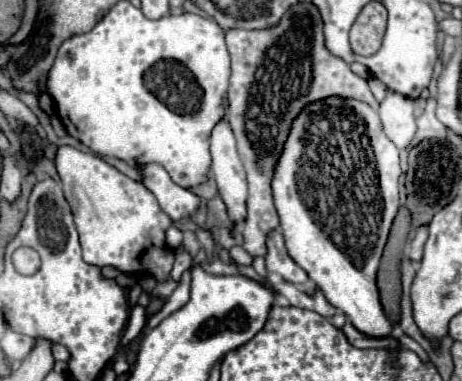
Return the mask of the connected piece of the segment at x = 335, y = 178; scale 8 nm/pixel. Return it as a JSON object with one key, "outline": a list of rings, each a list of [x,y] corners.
{"outline":[[[319,100],[317,104],[309,104],[309,108],[305,108],[305,112],[301,112],[301,116],[297,116],[297,120],[293,120],[291,124],[291,132],[289,132],[289,140],[285,142],[285,152],[281,154],[281,160],[277,164],[277,172],[273,176],[273,198],[275,198],[275,208],[279,212],[281,218],[281,230],[285,236],[285,246],[289,256],[309,274],[309,278],[317,284],[317,288],[325,294],[325,298],[337,308],[341,310],[347,320],[365,336],[369,338],[391,338],[395,346],[389,346],[387,350],[401,350],[401,346],[397,346],[397,340],[391,336],[393,334],[393,322],[385,316],[385,310],[381,306],[379,300],[379,290],[377,290],[377,282],[375,282],[375,274],[379,268],[379,260],[381,260],[381,252],[385,246],[385,240],[389,236],[389,228],[393,222],[393,216],[397,214],[399,208],[399,180],[401,176],[401,166],[399,166],[399,150],[397,146],[385,136],[383,128],[381,128],[381,120],[379,114],[369,106],[369,104],[361,104],[359,100]]]}

